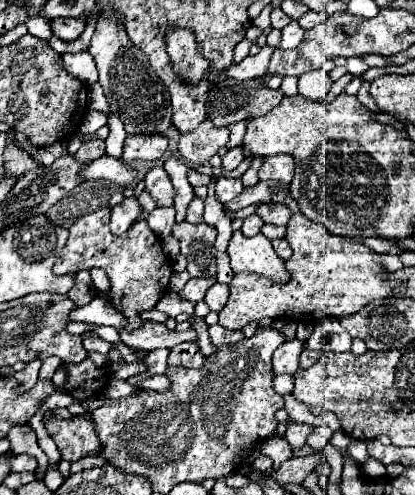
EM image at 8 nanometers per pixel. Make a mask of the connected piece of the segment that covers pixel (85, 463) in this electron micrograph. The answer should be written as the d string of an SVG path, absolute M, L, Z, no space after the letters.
M101 455L96 457L85 457L75 463L72 463L70 472L74 474L84 469L90 469L92 467L103 465L105 462L106 459Z

